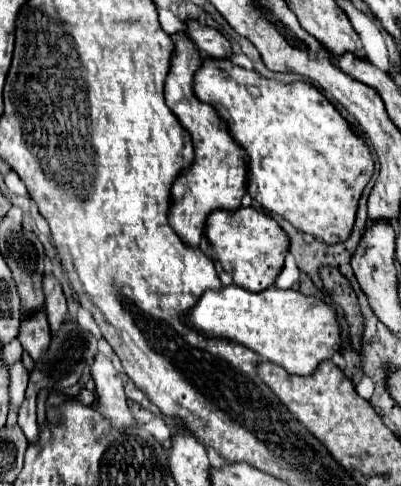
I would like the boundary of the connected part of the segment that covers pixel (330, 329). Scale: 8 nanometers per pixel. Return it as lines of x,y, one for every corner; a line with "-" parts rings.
235,284
221,290
207,290
187,316
187,324
213,338
235,340
257,352
261,360
283,366
289,374
309,376
317,364
341,350
341,332
333,306
305,296
297,290
271,286
261,292
249,292

